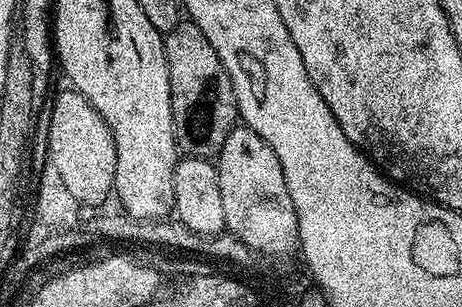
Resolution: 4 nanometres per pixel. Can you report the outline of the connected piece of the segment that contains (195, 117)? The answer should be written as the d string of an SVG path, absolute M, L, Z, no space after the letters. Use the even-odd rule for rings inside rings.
M190 19L180 20L179 23L169 30L163 39L165 47L165 59L169 67L169 87L171 88L171 110L173 111L173 127L175 128L175 143L179 146L180 154L189 157L205 157L208 159L218 158L221 147L225 143L225 139L229 135L229 131L235 128L240 120L239 104L237 103L237 95L233 91L233 83L229 79L229 71L225 71L225 67L221 63L221 59L217 55L217 51L213 47L213 43L209 43L209 39L205 39L205 35L201 32L201 27L197 27Z

